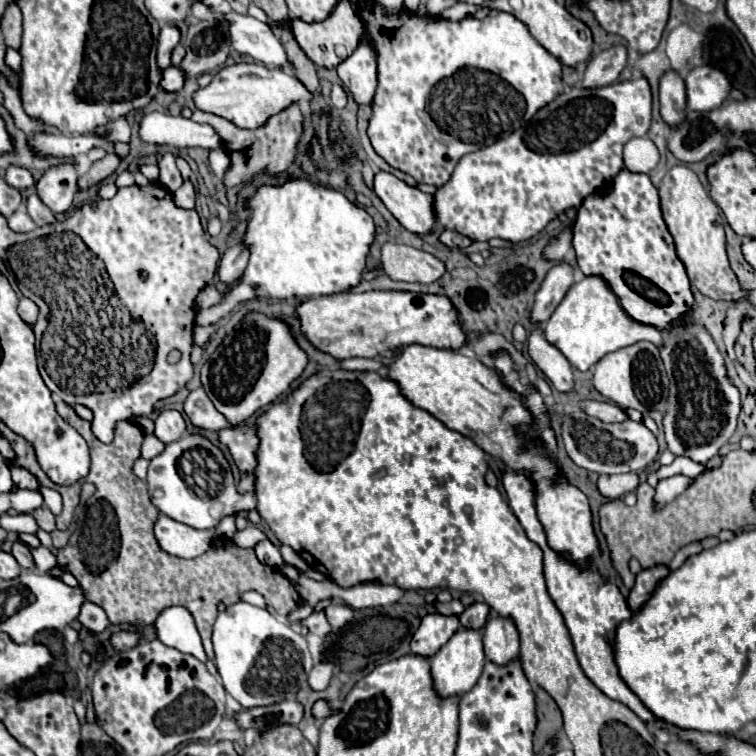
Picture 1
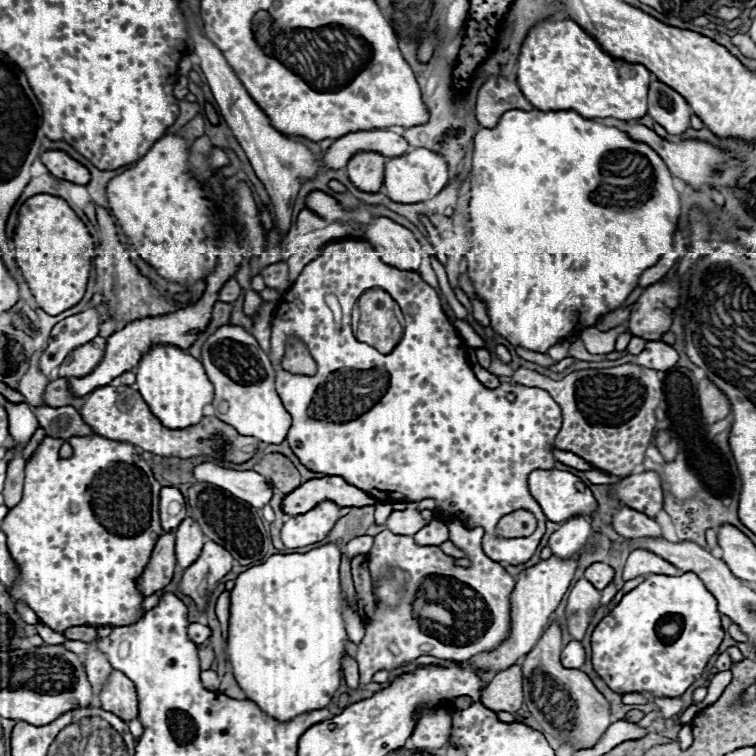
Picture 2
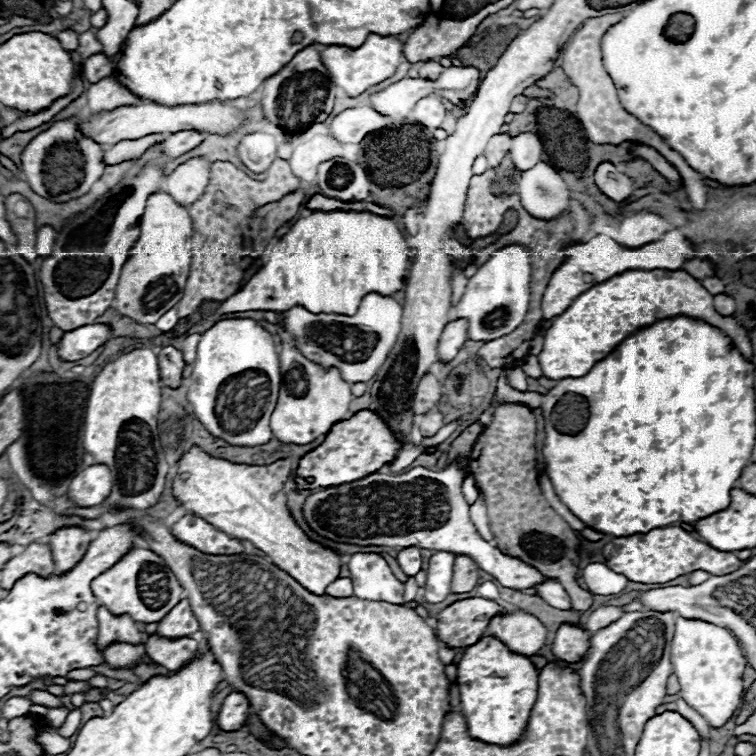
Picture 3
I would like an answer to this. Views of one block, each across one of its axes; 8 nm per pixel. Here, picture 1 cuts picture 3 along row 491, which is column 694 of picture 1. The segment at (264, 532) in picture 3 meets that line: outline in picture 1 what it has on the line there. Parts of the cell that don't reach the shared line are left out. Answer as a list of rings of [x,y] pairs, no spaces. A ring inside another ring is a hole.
[[[678,164],[666,172],[658,194],[664,222],[674,238],[678,258],[682,260],[690,282],[704,296],[714,300],[738,300],[740,296],[744,296],[726,258],[726,240],[720,210],[704,190],[698,176],[688,166]]]

